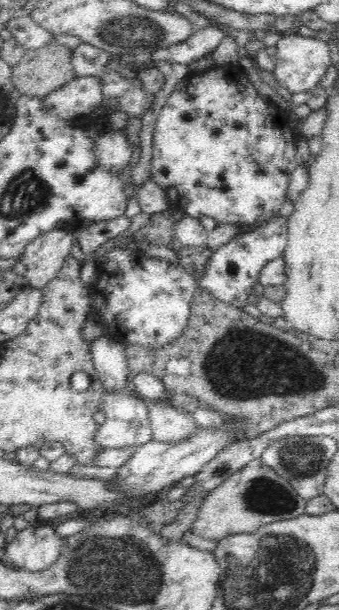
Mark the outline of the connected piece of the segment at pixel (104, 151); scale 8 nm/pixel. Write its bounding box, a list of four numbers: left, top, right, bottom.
[93,130,133,173]

